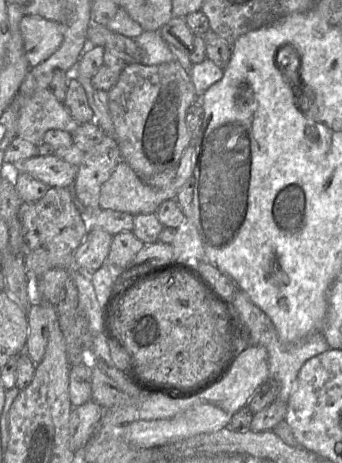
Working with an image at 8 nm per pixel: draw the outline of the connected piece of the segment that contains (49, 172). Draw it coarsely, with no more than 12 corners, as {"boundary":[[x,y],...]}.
{"boundary":[[56,155],[34,156],[17,170],[49,187],[71,188],[78,167]]}

